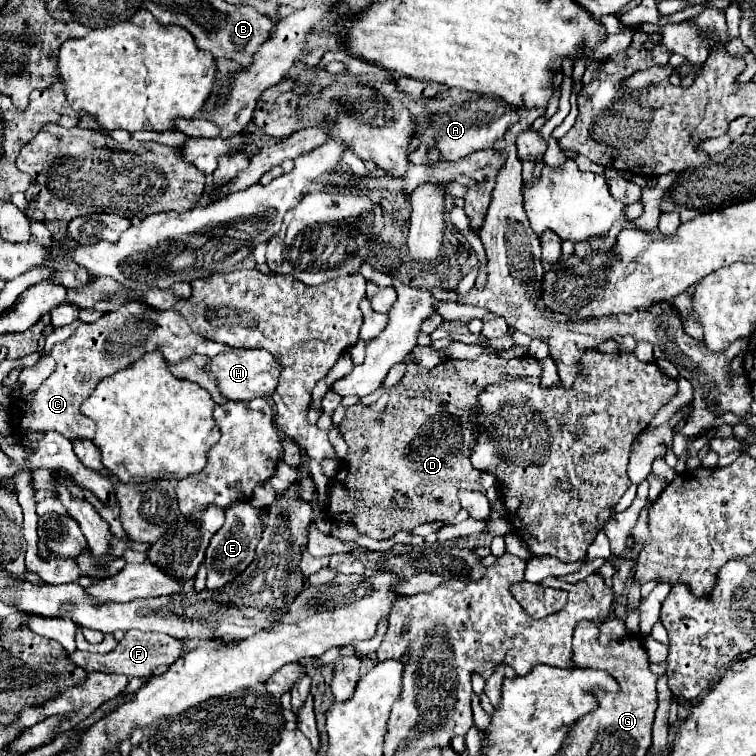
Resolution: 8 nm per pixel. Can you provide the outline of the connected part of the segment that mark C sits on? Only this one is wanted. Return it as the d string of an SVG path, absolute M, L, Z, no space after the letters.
M118 309L100 317L96 323L80 325L66 341L52 347L50 355L56 359L56 371L40 385L34 395L30 395L28 399L20 399L20 417L16 419L16 413L12 417L14 427L20 433L58 431L68 439L92 439L96 425L92 419L80 413L80 405L90 397L94 387L104 377L126 369L144 353L158 349L168 363L178 363L194 353L216 357L232 347L202 339L200 335L192 333L188 321L174 309L162 313L146 311L140 315L132 315L128 309Z

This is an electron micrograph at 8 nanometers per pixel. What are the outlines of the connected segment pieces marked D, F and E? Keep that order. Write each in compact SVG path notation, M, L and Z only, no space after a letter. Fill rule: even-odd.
M486 353L480 355L478 359L472 359L472 361L448 359L448 361L438 363L438 365L432 367L432 369L426 369L426 367L414 363L410 355L404 357L404 363L406 363L404 377L400 379L398 385L394 385L394 389L398 389L398 393L390 397L390 401L388 401L388 405L386 405L386 409L384 409L382 415L370 411L370 407L352 405L352 407L346 409L346 415L344 415L344 419L342 419L342 423L340 423L340 431L342 431L342 435L344 435L344 441L348 443L348 455L342 459L342 467L340 467L340 471L338 471L338 477L334 477L334 479L330 481L330 489L328 489L328 491L330 491L330 499L328 499L328 505L326 505L326 513L328 513L334 521L344 521L344 523L348 523L348 525L354 525L358 533L368 535L368 537L372 537L372 539L390 539L396 531L402 531L402 529L404 529L404 531L412 531L414 527L418 527L418 525L422 525L422 523L428 523L428 521L448 521L448 519L452 519L452 517L460 511L458 491L464 491L464 489L468 489L468 491L478 491L478 489L480 489L480 475L482 475L482 471L478 471L478 469L474 469L474 467L470 465L470 453L472 453L472 447L474 447L476 437L478 437L478 435L476 435L476 425L474 425L474 403L478 403L478 399L476 399L478 393L480 393L486 385L490 385L490 383L502 383L502 381L506 381L508 377L518 377L518 375L522 375L520 371L536 371L536 375L538 375L538 371L540 371L538 363L532 361L532 359L506 361L506 359L502 359L502 357L486 355ZM392 489L398 489L402 495L408 497L408 501L406 501L404 507L396 505L396 501L392 499Z
M126 631L124 639L118 643L118 647L112 653L106 655L94 655L84 651L68 653L68 659L76 663L76 667L82 667L86 673L102 671L102 673L122 673L126 677L140 677L150 679L152 671L158 665L172 665L184 651L180 649L180 641L172 639L164 633L142 633L142 631Z
M232 503L232 507L226 507L226 521L220 527L220 531L216 531L216 535L212 537L212 543L208 545L208 555L206 555L206 569L208 569L206 587L210 591L222 589L224 585L232 583L236 575L244 573L244 569L254 559L254 549L260 541L262 529L264 527L260 523L260 513L250 503Z

